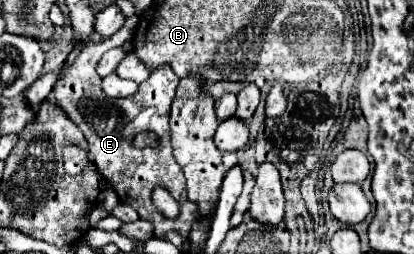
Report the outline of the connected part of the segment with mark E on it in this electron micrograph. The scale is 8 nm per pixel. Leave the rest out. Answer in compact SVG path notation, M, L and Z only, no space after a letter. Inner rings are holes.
M137 16L125 20L123 28L115 36L101 42L87 42L85 46L75 48L53 86L53 94L57 104L85 134L89 142L91 160L95 162L99 174L111 182L119 200L123 204L133 206L139 218L151 220L155 224L157 238L165 236L171 230L187 236L193 222L197 222L199 212L197 212L197 204L185 198L183 172L171 154L171 142L169 142L169 110L175 98L175 90L179 86L179 78L173 74L173 70L169 70L169 66L161 66L143 84L139 84L139 90L133 96L113 100L105 96L105 92L101 90L101 78L95 72L95 66L101 60L101 56L107 50L122 47L133 37L135 28L137 28ZM139 132L153 132L159 140L159 151L151 148L143 150L133 148L133 136L137 136ZM155 186L165 186L173 198L181 200L181 210L177 218L169 220L165 216L153 216L151 194Z

